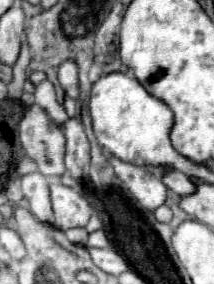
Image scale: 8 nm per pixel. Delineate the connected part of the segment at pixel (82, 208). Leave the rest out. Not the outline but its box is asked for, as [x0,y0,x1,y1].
[51,182,93,232]

